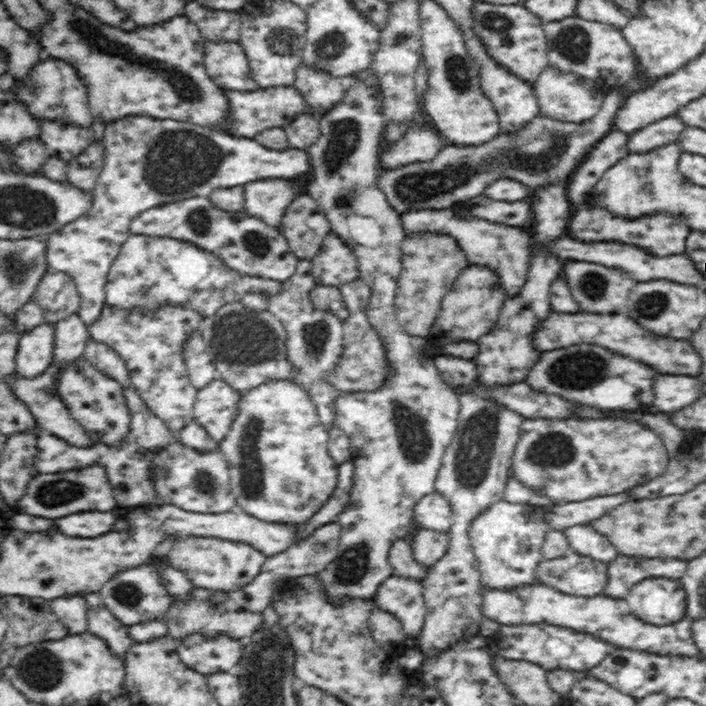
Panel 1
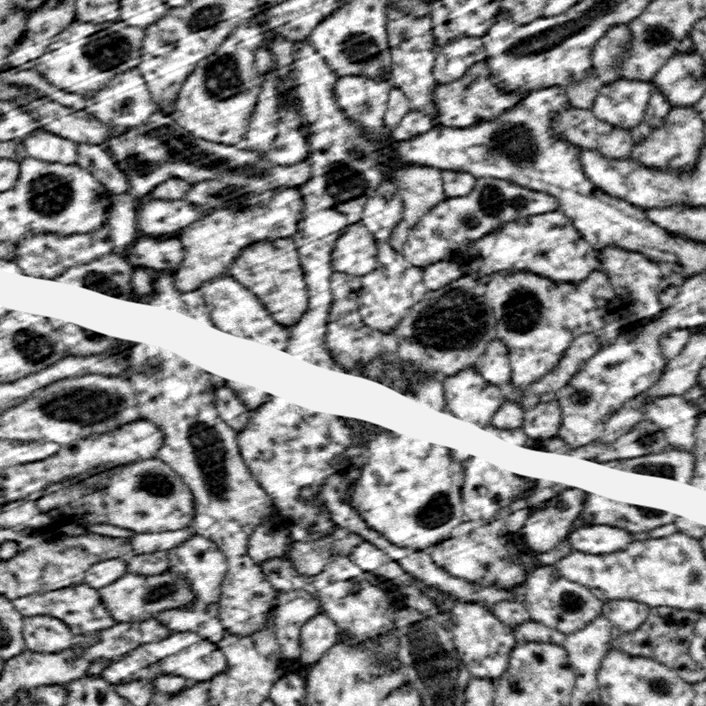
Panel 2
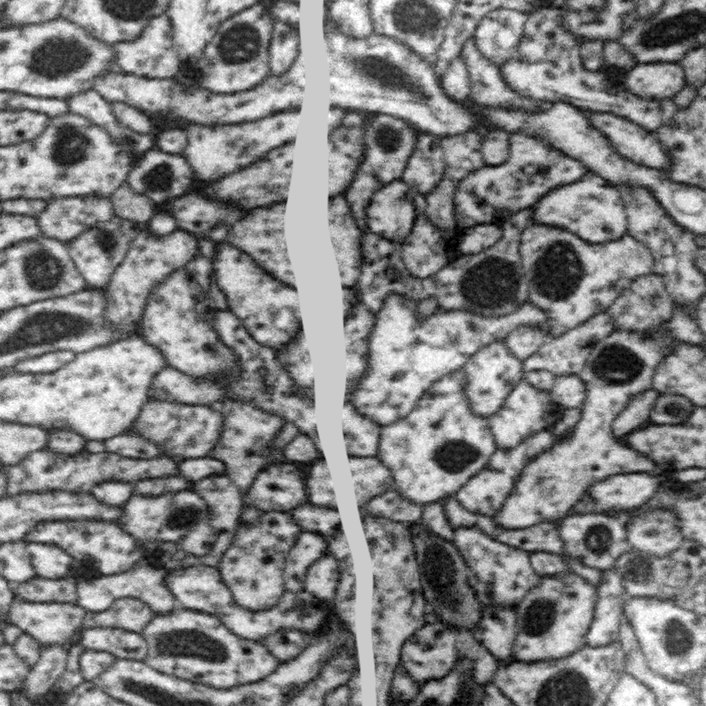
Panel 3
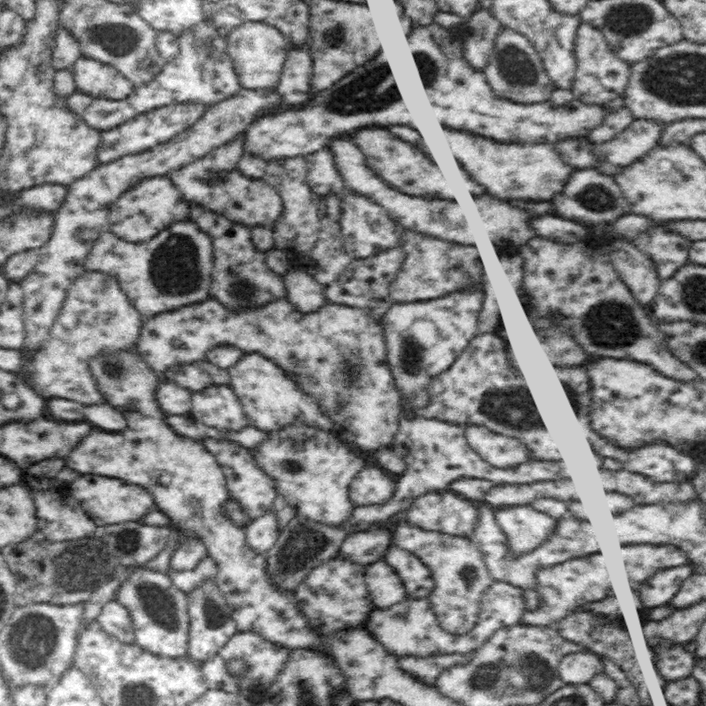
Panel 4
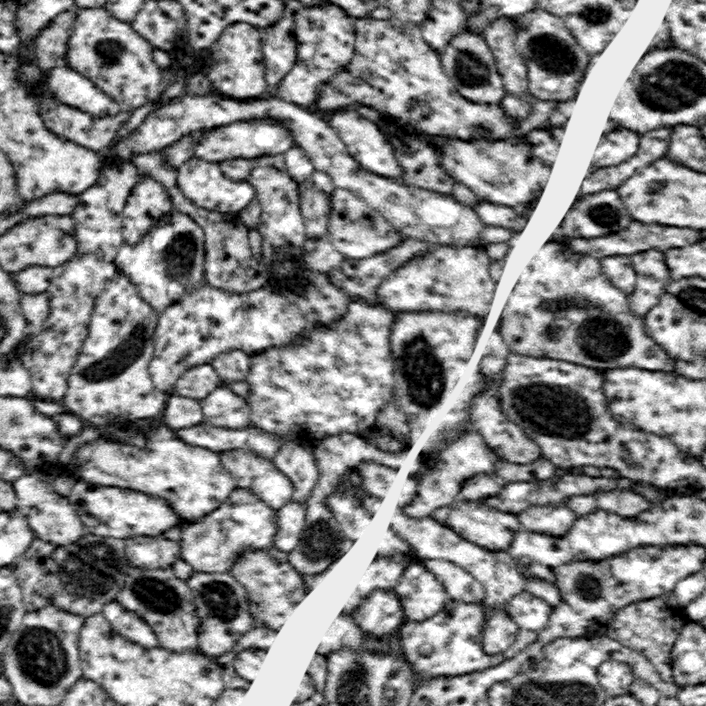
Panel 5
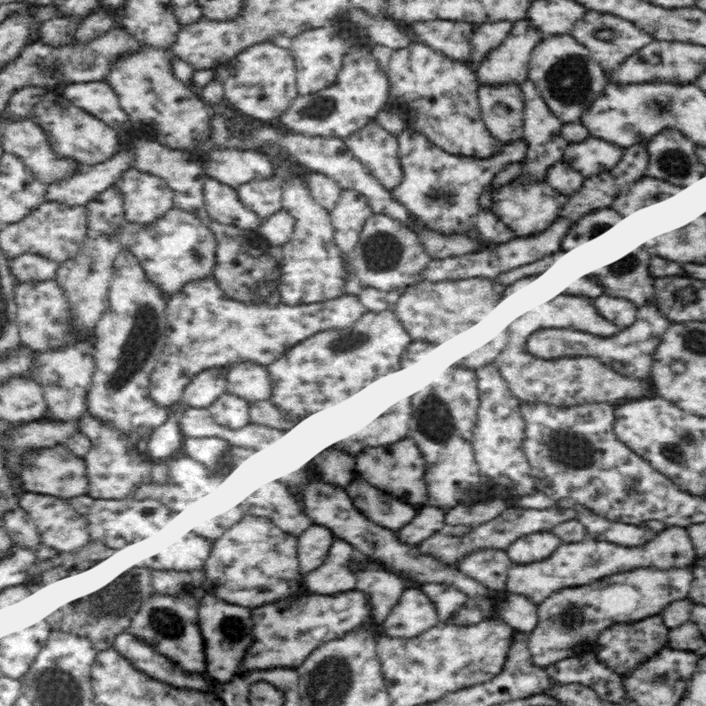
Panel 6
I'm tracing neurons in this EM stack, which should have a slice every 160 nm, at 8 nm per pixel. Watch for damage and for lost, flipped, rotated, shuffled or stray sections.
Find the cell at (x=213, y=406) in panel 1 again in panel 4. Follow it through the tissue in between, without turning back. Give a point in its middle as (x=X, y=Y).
(x=272, y=400)

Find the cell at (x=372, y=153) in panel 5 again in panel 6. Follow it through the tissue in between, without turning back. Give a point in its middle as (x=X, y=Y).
(x=378, y=151)

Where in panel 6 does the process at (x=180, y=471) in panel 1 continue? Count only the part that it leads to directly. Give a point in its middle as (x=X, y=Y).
(x=229, y=411)

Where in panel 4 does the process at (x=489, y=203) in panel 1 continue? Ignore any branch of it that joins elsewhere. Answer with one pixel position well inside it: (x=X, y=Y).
(x=591, y=197)

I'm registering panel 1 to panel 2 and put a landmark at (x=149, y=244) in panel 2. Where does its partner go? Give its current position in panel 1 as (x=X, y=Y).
(x=546, y=243)

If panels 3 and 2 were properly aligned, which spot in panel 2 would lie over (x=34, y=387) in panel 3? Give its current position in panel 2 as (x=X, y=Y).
(x=23, y=470)

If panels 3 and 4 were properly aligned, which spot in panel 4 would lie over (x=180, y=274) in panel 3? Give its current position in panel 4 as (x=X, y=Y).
(x=547, y=288)

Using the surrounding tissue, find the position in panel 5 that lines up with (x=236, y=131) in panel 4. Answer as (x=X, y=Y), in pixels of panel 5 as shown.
(x=219, y=133)

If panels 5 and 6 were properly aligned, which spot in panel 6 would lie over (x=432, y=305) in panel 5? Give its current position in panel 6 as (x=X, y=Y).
(x=435, y=325)

